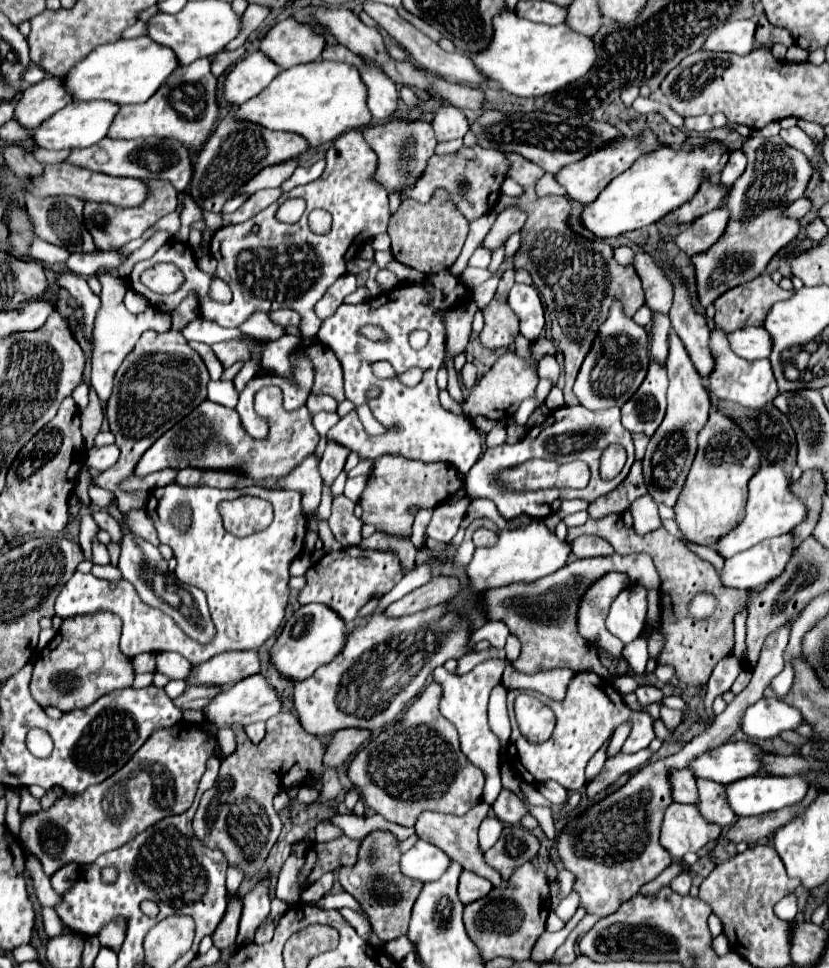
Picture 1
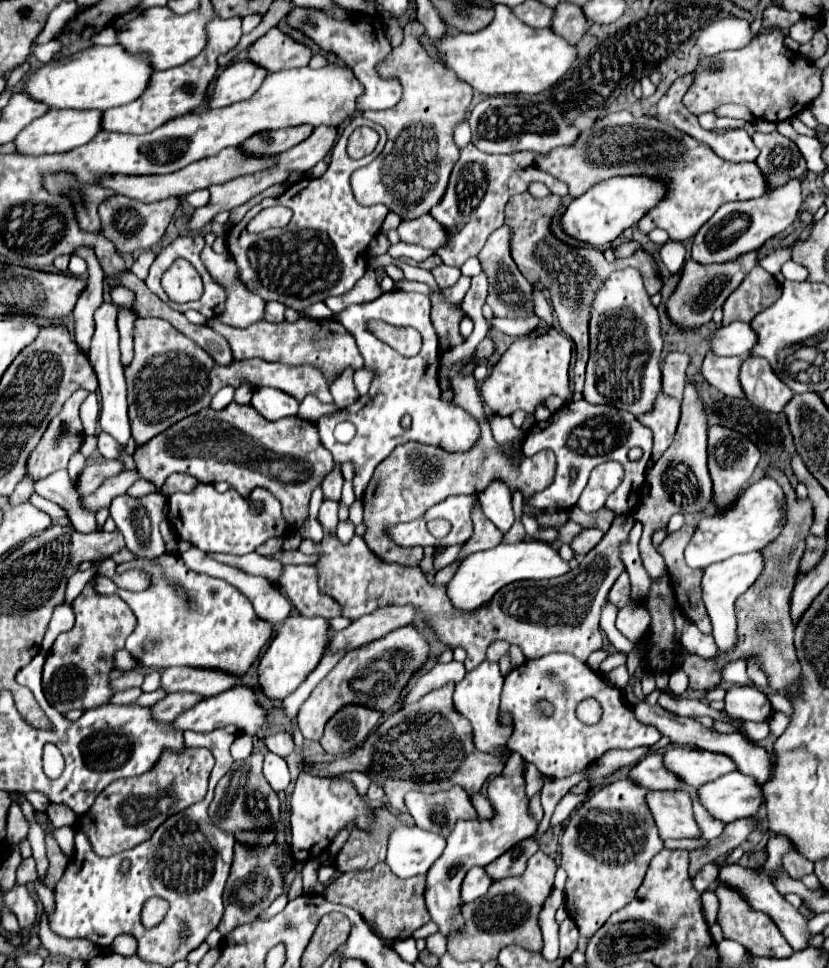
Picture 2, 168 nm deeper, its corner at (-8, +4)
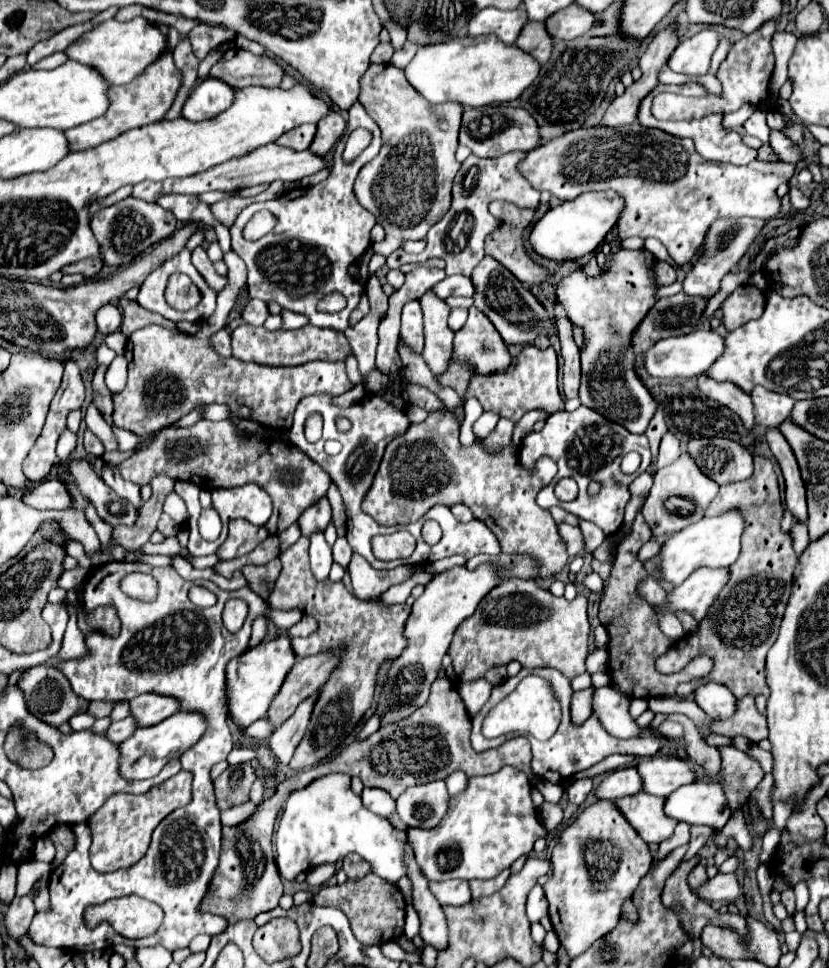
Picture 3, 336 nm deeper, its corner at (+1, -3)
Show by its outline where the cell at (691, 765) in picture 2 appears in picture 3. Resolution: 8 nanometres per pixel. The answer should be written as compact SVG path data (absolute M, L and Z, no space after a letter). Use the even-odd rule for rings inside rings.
M657 754L653 758L641 758L637 770L643 778L643 790L653 796L669 796L679 786L691 784L697 780L695 768L691 768L685 760L669 754Z

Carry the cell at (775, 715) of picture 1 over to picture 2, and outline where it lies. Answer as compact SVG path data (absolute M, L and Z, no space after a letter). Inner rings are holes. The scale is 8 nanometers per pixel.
M732 685L726 689L724 711L744 721L766 721L768 715L772 713L772 707L766 695L756 687Z

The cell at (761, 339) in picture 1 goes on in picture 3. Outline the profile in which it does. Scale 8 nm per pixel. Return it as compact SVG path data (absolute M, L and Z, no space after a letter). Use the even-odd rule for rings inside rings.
M695 330L685 336L659 340L645 352L645 368L657 378L691 378L707 372L711 364L725 352L725 338L713 330Z

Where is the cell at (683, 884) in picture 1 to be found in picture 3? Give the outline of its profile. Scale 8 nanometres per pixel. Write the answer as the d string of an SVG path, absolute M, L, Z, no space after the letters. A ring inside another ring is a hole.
M699 864L697 868L693 868L693 872L691 872L691 876L689 876L689 886L691 886L691 890L697 894L697 888L703 886L707 880L709 880L707 870L705 870L703 864Z

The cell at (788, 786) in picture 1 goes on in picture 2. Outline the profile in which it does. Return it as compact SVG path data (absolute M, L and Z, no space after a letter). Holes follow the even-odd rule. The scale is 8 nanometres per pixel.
M732 771L698 787L694 797L698 797L712 817L724 823L756 815L764 801L762 787L740 771Z

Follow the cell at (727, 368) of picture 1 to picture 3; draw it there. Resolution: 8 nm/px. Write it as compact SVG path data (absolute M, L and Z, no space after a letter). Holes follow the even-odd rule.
M755 386L749 394L753 400L755 410L755 422L765 428L777 428L783 420L791 416L793 410L793 398L777 392L769 392L763 386Z

